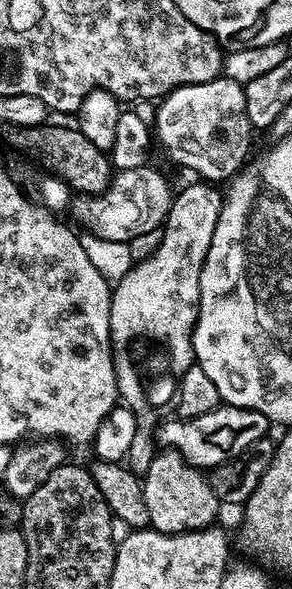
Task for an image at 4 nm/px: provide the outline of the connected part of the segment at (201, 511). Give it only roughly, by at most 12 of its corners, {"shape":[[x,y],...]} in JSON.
{"shape":[[160,449],[141,478],[150,529],[206,530],[221,503],[208,475]]}

